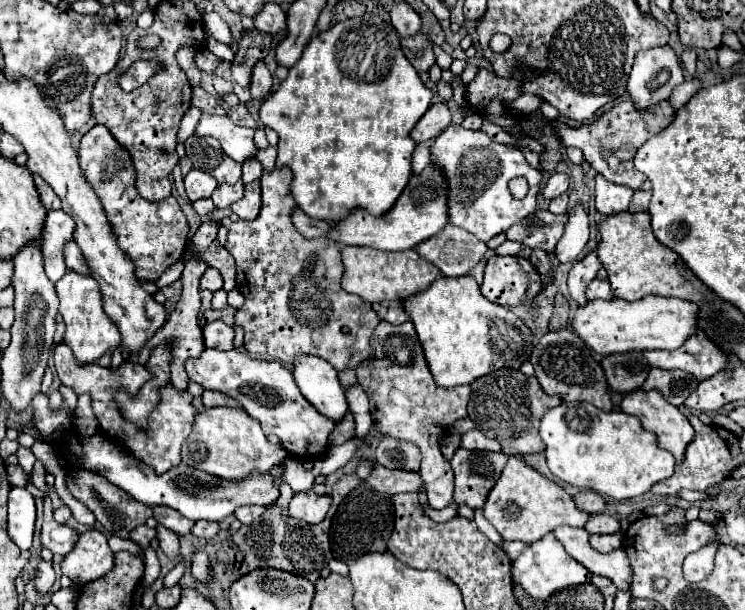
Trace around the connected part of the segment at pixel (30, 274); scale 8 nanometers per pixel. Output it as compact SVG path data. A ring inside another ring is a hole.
M35 243L25 245L13 263L15 273L11 285L15 289L15 323L11 327L11 343L1 359L1 393L15 411L23 411L41 389L41 377L53 345L59 299L55 295L55 285L45 275L43 257Z

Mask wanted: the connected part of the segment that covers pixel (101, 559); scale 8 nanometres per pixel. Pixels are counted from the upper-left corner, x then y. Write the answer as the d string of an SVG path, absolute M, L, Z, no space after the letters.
M89 529L79 535L73 551L61 563L61 571L71 581L89 583L107 575L113 569L113 559L107 537L97 529Z

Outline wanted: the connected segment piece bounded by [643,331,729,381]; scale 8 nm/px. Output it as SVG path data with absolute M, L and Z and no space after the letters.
M697 331L675 351L645 351L643 355L651 367L681 369L691 373L697 381L709 379L729 363L729 357L713 341L709 341L703 331Z

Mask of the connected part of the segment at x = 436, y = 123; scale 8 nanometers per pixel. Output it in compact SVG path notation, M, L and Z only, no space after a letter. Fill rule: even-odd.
M433 103L423 115L423 119L413 127L411 137L415 139L415 143L429 143L443 129L447 129L449 123L451 123L451 111L447 103Z

